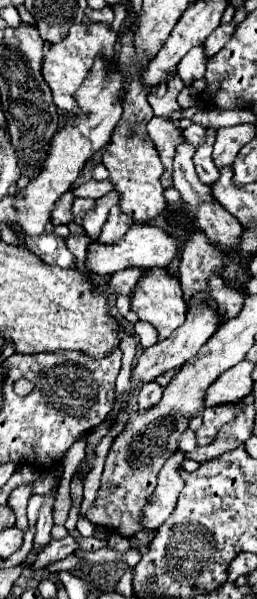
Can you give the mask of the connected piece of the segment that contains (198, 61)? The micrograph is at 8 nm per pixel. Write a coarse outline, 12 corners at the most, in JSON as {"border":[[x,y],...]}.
{"border":[[204,46],[192,48],[178,64],[184,84],[204,78]]}

